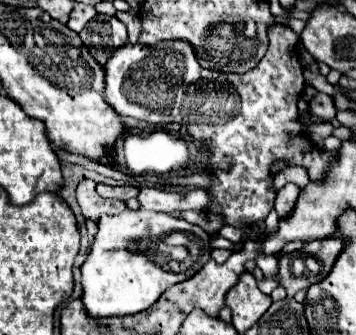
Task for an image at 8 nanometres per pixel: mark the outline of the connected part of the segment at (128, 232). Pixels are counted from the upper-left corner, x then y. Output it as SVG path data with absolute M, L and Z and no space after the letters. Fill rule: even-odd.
M126 209L120 215L112 215L112 217L102 215L100 217L94 245L90 249L86 263L80 267L82 285L84 285L82 301L92 317L140 313L140 311L152 307L170 285L186 281L194 273L196 265L192 269L180 271L180 273L164 271L146 253L142 253L142 249L150 247L150 245L144 245L144 239L160 239L162 235L168 235L172 231L188 233L188 235L202 239L204 255L206 255L206 249L208 249L206 231L200 225L186 223L184 219L176 219L166 213L152 213L152 211L144 211L144 209L138 209L138 211Z

